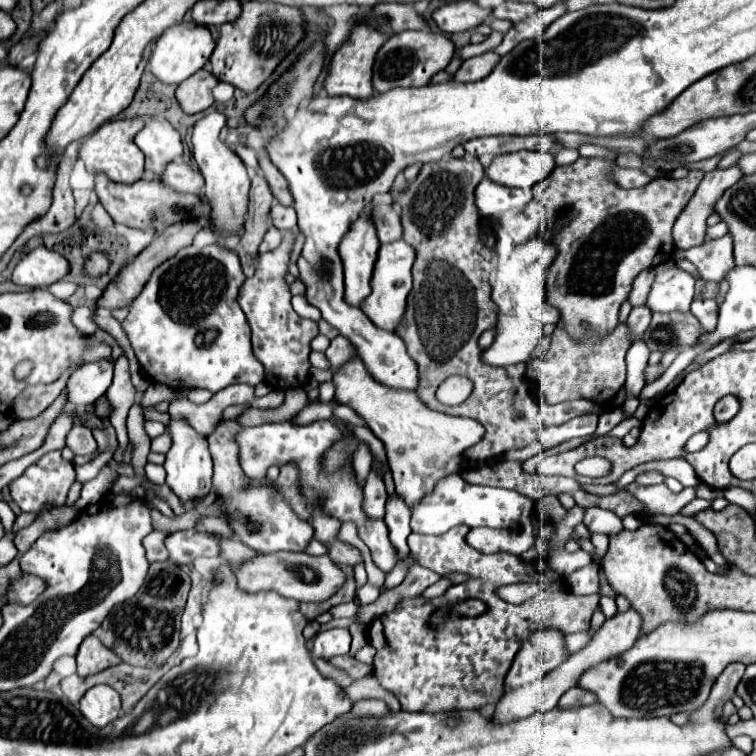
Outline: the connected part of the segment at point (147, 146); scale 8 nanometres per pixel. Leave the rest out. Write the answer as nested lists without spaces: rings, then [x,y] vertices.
[[[151,117],[145,127],[135,135],[137,147],[145,153],[145,169],[159,175],[169,161],[183,155],[183,145],[179,133],[171,123]]]

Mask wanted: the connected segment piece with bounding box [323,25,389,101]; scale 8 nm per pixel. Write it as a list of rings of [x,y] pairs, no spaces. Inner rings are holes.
[[[357,25],[349,39],[335,51],[333,59],[331,59],[331,67],[329,67],[329,73],[325,77],[325,83],[323,83],[323,89],[327,91],[329,97],[337,97],[337,95],[347,95],[347,97],[353,97],[353,99],[369,99],[373,97],[373,87],[371,87],[371,73],[373,73],[373,59],[375,59],[375,53],[379,51],[379,47],[387,41],[389,37],[379,33],[377,29],[371,29],[371,27],[365,27],[365,25]]]

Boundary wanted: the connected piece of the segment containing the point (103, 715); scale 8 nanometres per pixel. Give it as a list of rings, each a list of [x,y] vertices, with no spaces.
[[[109,685],[91,687],[79,701],[83,717],[95,727],[105,727],[121,715],[119,693]]]

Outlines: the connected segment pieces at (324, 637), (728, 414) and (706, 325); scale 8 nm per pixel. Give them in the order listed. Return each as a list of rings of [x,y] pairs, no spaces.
[[[327,629],[315,637],[313,655],[329,661],[335,655],[349,653],[349,645],[351,645],[349,629]]]
[[[727,395],[723,397],[717,405],[715,405],[715,419],[717,421],[729,421],[735,413],[739,411],[739,399],[735,395]]]
[[[695,299],[691,303],[691,313],[701,321],[703,329],[707,329],[707,331],[715,331],[717,311],[719,311],[719,307],[713,299]]]

